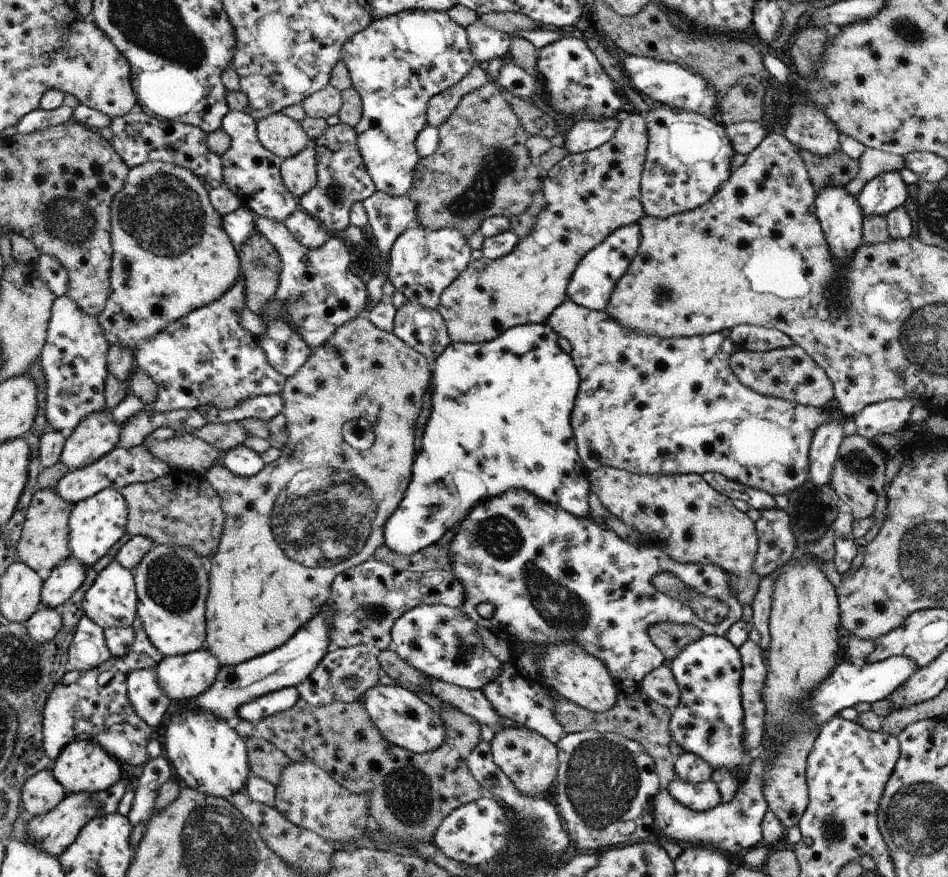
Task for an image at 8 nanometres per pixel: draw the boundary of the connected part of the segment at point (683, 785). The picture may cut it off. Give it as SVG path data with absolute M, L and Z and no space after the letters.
M675 778L667 789L680 804L698 812L709 811L722 803L719 788L712 779L692 784Z

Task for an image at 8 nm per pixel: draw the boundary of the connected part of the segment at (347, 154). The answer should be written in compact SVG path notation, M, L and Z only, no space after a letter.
M339 123L328 127L312 144L317 153L317 186L298 200L300 208L319 221L330 235L344 232L350 224L349 212L357 202L376 191L376 184L358 146L356 128Z

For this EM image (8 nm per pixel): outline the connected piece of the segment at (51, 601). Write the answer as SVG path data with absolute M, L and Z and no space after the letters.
M66 559L64 563L45 575L42 605L58 608L75 595L86 578L86 564Z

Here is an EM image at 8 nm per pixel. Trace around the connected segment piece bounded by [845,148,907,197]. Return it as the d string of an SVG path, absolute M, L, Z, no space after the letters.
M867 148L859 157L858 174L845 186L845 189L857 197L875 176L883 172L900 171L903 168L907 168L904 156Z

